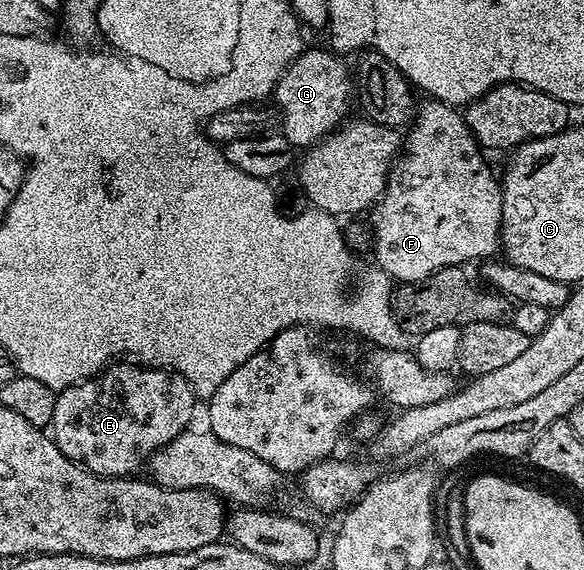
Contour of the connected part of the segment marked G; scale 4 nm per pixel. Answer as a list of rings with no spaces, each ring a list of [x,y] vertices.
[[[308,47],[288,64],[286,71],[278,79],[274,90],[275,108],[282,122],[282,136],[293,147],[315,145],[349,116],[348,92],[354,89],[354,85],[350,80],[349,62],[347,65],[343,60],[347,61],[331,48]]]

